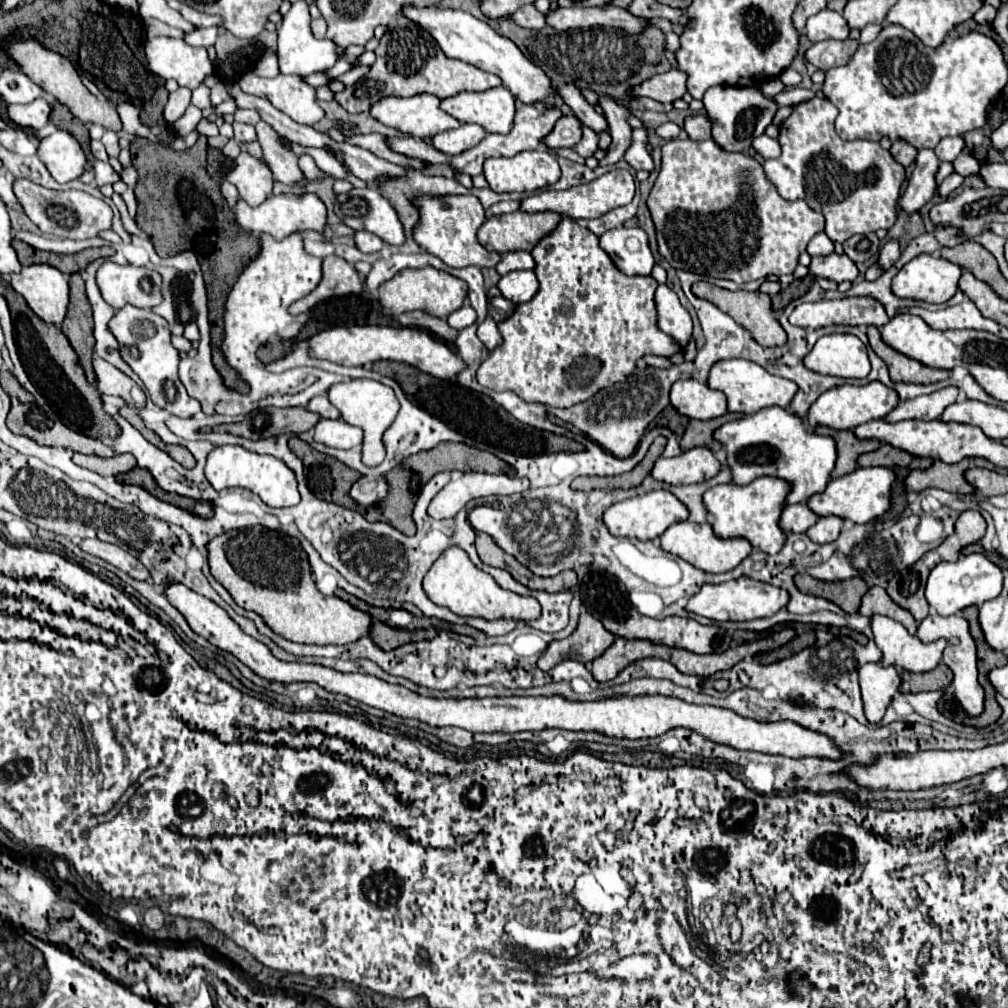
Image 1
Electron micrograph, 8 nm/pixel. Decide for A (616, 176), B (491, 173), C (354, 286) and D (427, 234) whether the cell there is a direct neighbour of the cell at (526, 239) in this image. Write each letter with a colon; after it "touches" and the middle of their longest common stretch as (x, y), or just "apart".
A: touches (542, 211)
B: apart
C: apart
D: touches (481, 244)

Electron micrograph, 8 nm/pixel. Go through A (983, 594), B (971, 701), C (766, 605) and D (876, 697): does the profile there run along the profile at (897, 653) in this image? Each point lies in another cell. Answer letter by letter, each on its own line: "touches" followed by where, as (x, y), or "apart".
A: apart
B: touches (933, 641)
C: apart
D: touches (888, 666)

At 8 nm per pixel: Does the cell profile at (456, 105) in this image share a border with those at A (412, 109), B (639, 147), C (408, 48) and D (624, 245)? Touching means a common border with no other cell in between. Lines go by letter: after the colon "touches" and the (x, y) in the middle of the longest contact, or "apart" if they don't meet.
A: touches (448, 114)
B: apart
C: touches (470, 91)
D: apart

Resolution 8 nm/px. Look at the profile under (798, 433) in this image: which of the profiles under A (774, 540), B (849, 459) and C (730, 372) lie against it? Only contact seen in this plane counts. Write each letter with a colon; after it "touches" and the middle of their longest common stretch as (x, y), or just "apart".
A: touches (766, 476)
B: touches (835, 447)
C: touches (767, 407)

